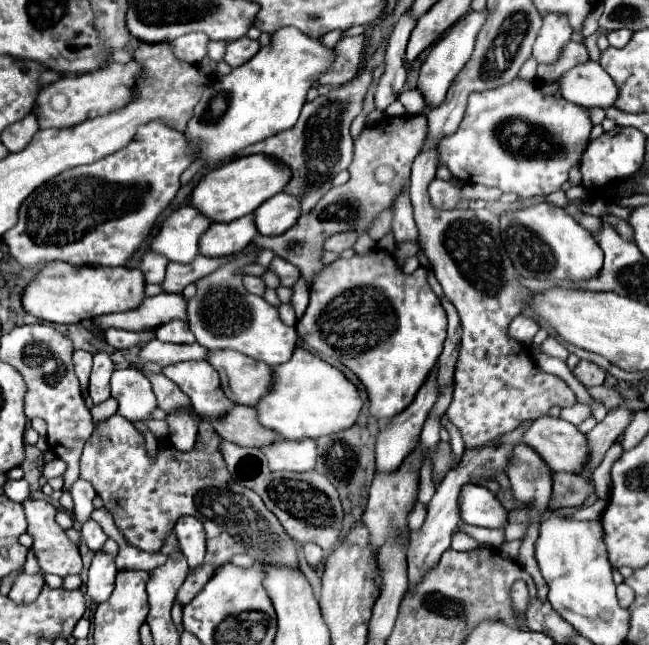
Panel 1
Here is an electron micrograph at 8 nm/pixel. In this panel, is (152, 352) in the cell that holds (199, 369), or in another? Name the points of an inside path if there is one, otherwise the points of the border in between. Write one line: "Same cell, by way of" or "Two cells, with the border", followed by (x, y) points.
Two cells, with the border (163, 369), (166, 366), (171, 366), (172, 364), (177, 364), (181, 361), (206, 359)

